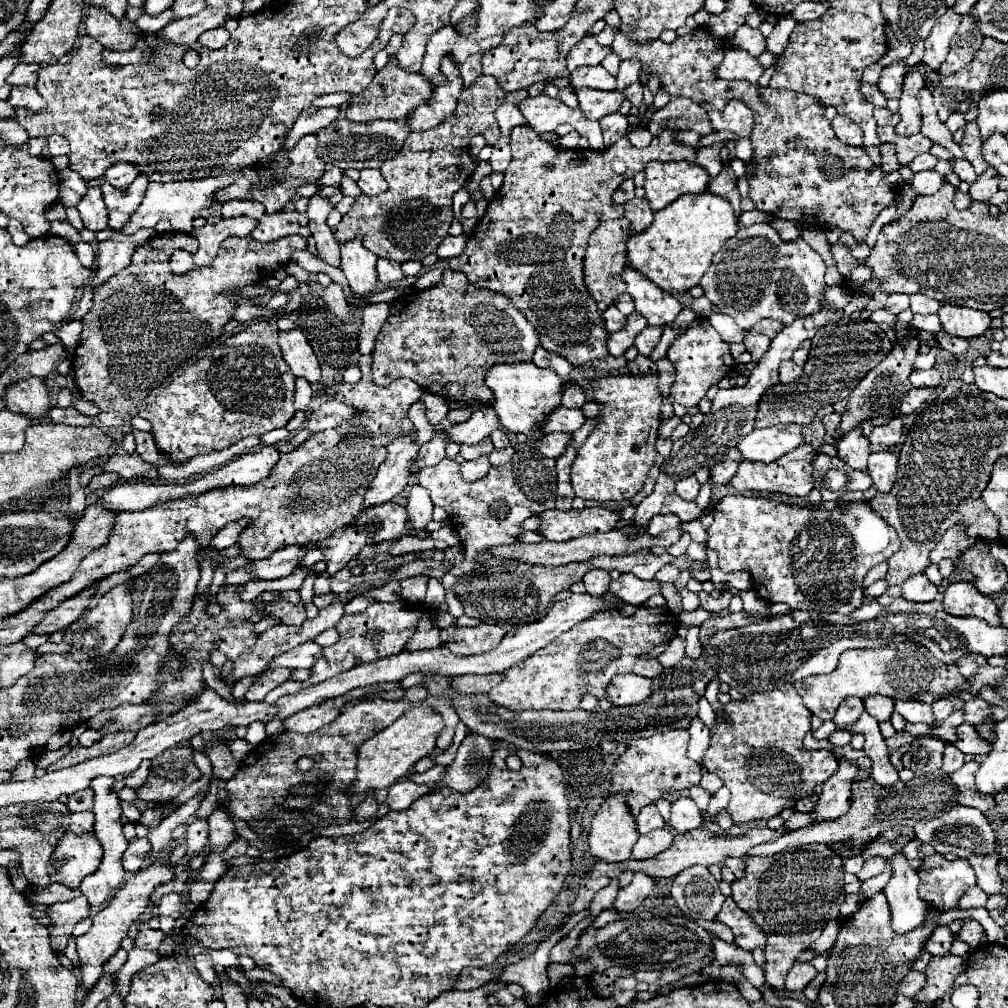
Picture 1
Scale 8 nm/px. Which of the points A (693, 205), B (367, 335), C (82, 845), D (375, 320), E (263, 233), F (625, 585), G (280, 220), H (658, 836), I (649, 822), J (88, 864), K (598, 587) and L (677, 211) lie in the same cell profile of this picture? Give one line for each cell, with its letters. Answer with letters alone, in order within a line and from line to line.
A L
B D
C J
E G
F
H
I
K

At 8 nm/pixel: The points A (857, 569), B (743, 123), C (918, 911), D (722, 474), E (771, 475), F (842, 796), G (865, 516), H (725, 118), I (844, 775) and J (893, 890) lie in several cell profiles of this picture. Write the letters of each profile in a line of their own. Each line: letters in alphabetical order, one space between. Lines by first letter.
A G
B H
C J
D
E
F I

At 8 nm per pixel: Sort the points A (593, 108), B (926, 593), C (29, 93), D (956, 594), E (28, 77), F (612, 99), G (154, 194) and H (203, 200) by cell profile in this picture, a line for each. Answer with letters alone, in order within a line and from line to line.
A F
B
C
D
E
G H

